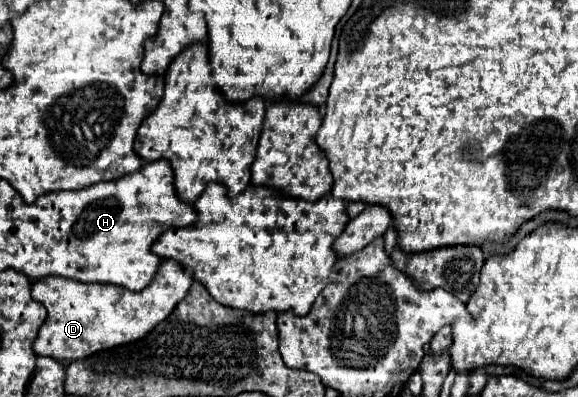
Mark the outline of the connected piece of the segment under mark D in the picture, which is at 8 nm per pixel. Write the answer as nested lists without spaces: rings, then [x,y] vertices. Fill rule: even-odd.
[[[166,260],[162,274],[154,278],[154,284],[140,292],[132,292],[114,284],[84,284],[58,276],[40,278],[32,284],[32,298],[46,306],[48,318],[32,344],[34,352],[38,356],[50,356],[60,362],[72,362],[98,350],[108,350],[138,340],[146,336],[158,322],[168,318],[174,306],[186,296],[192,282],[192,270],[182,268],[174,260]]]

